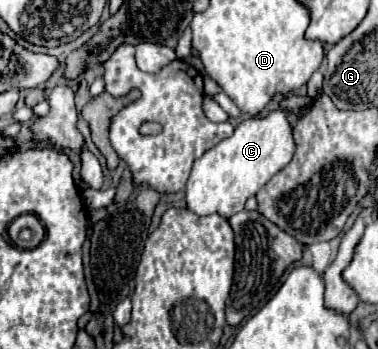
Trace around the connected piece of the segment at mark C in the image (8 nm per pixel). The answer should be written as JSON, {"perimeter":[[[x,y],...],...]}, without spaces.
{"perimeter":[[[272,112],[266,118],[244,120],[230,138],[218,142],[194,162],[186,182],[188,210],[198,216],[234,216],[236,212],[244,210],[244,202],[250,196],[254,196],[278,170],[282,170],[292,160],[292,154],[294,140],[286,112]]]}

